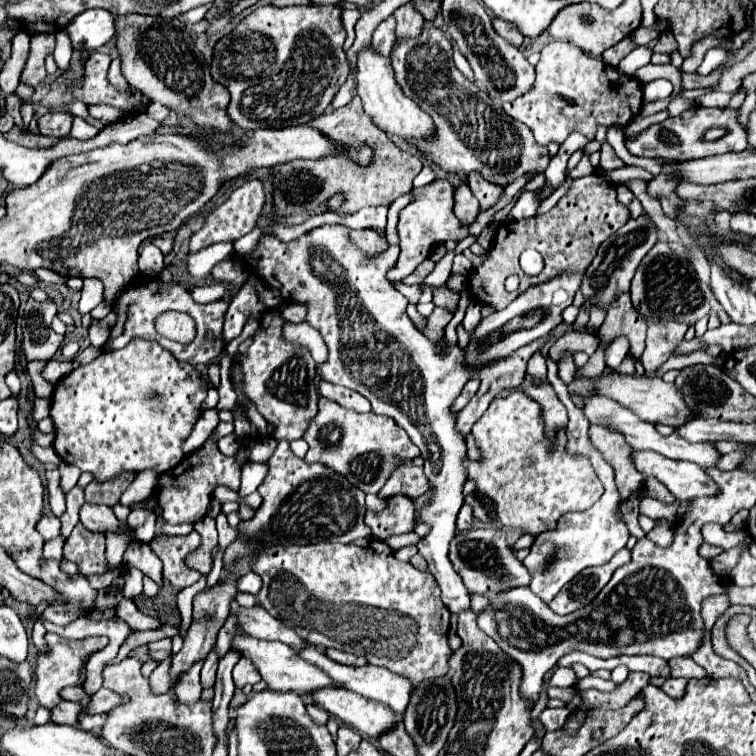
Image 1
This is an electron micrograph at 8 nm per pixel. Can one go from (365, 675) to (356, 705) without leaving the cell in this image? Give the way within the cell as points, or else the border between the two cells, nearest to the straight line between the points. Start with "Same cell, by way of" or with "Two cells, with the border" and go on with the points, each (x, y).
Two cells, with the border (335, 685), (352, 692), (357, 692), (360, 696), (365, 696), (370, 700), (377, 700), (379, 703), (386, 704)

